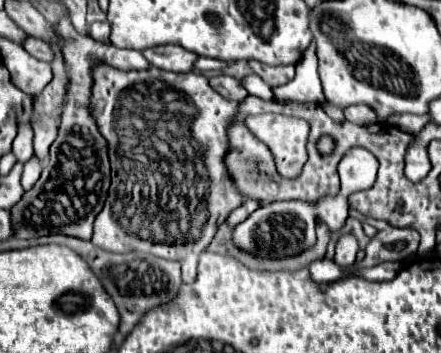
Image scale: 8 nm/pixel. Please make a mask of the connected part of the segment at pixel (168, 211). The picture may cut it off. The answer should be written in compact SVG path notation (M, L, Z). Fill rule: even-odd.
M98 64L92 74L94 86L90 112L94 114L98 128L110 146L112 186L106 198L106 206L94 222L94 234L90 242L102 250L124 252L124 248L136 246L136 236L162 236L160 244L170 244L170 248L182 248L180 236L200 236L198 242L186 240L184 248L190 248L190 252L180 256L182 282L194 282L200 250L210 244L216 228L224 220L228 226L236 226L238 222L244 222L254 212L254 208L260 206L252 200L242 202L242 196L234 190L222 166L222 156L226 154L226 126L232 120L238 104L222 98L204 76L194 72L176 74L160 68L150 68L146 72L124 72L106 64Z

